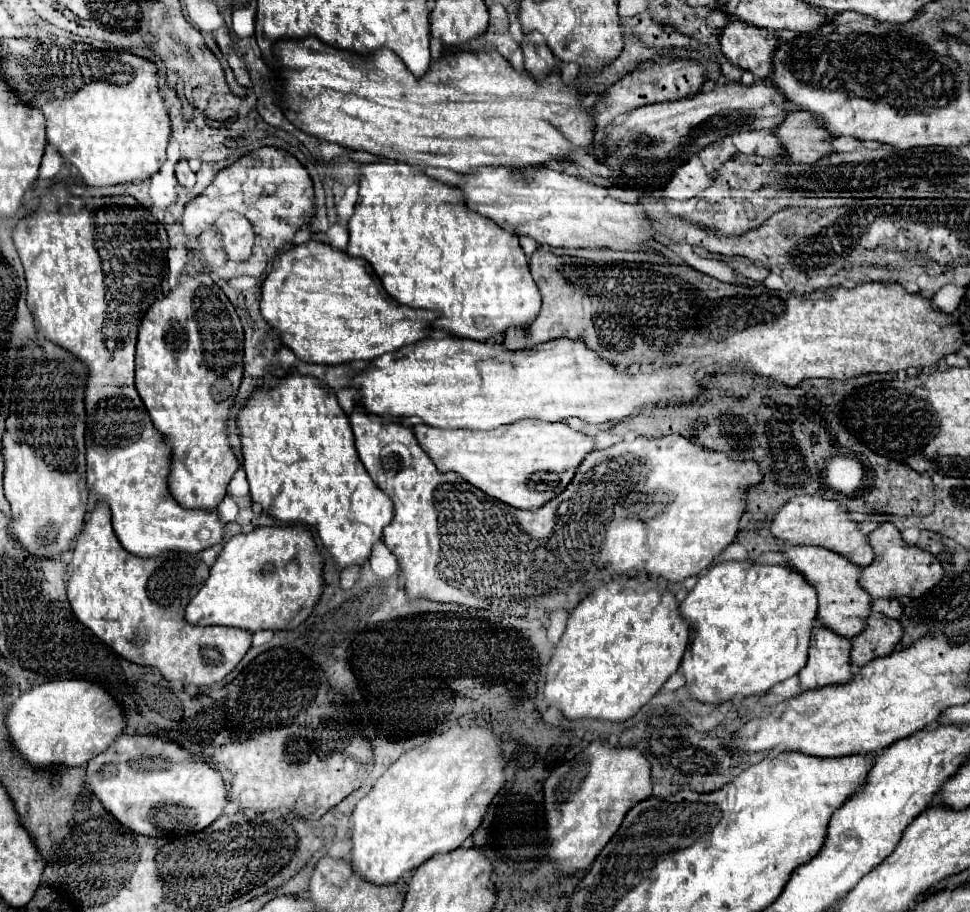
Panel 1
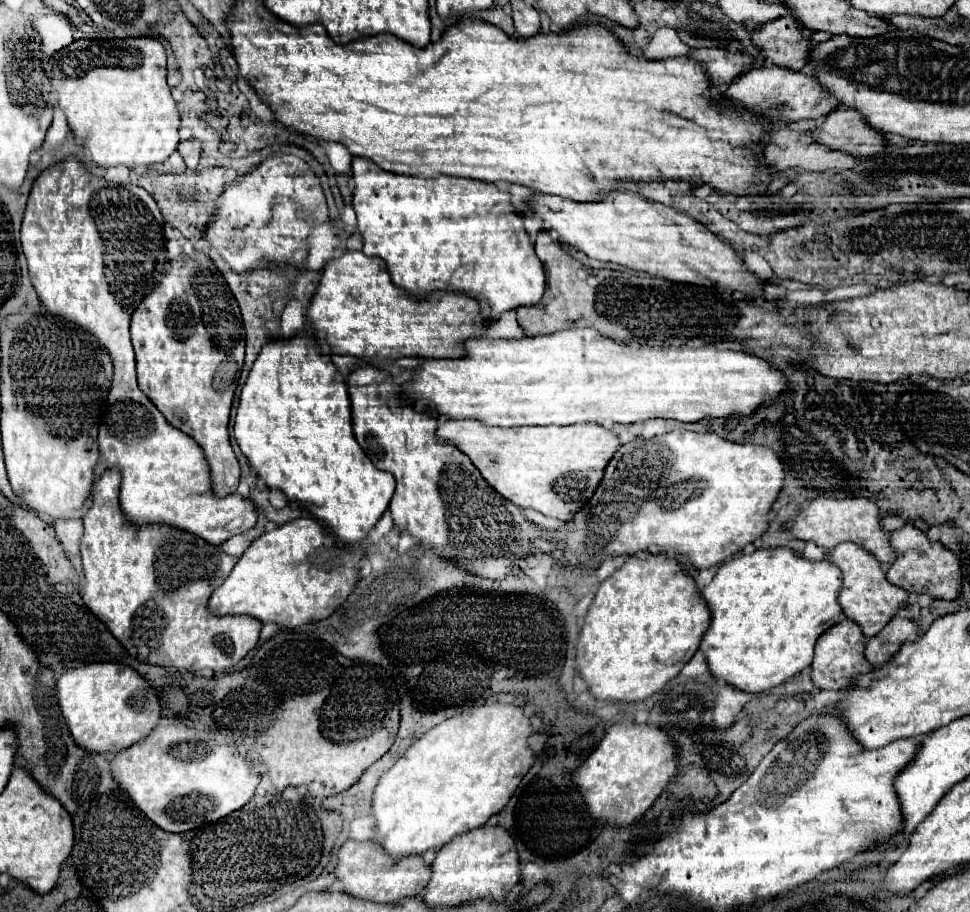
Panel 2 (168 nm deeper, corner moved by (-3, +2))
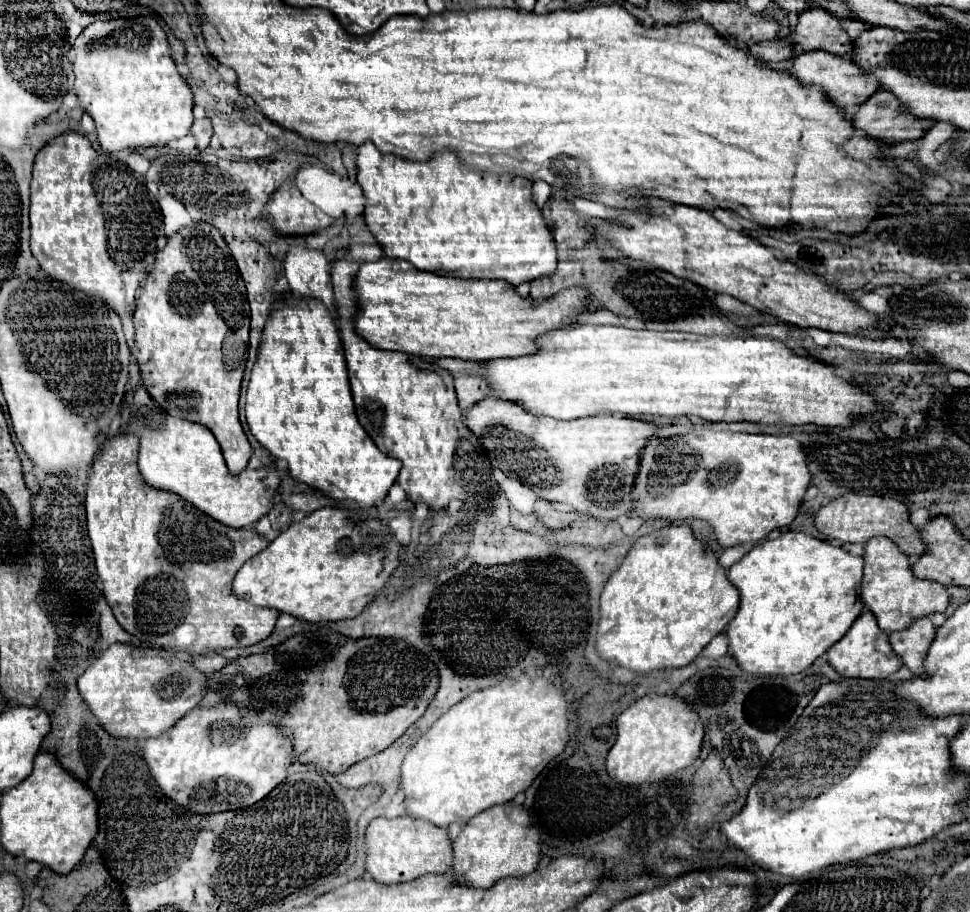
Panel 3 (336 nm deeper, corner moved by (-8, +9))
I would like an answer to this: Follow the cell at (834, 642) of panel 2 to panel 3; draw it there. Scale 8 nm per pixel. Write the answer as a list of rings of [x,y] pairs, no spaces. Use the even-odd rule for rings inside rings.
[[[862,610],[862,614],[854,620],[850,630],[844,634],[842,640],[838,640],[828,652],[828,664],[844,678],[870,678],[870,680],[884,680],[890,674],[894,674],[902,662],[894,654],[894,650],[888,644],[888,634],[882,632],[876,624],[876,618],[870,610]]]

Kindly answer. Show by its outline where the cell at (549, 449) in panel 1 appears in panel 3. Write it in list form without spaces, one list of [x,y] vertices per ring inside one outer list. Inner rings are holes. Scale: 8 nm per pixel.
[[[488,396],[474,404],[464,414],[466,426],[474,432],[474,436],[486,444],[488,460],[494,468],[502,470],[506,476],[522,480],[524,486],[532,488],[540,498],[550,502],[560,502],[572,506],[576,512],[592,516],[596,520],[616,520],[632,508],[630,488],[634,474],[638,470],[638,456],[640,448],[648,442],[654,434],[654,424],[630,420],[630,418],[614,418],[610,414],[590,416],[590,418],[576,418],[570,422],[552,420],[552,418],[538,418],[524,412],[518,404],[510,404],[502,398]]]

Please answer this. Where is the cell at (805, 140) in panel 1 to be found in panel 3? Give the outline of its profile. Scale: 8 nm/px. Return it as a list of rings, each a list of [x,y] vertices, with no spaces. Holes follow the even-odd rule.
[[[886,90],[874,92],[854,114],[854,128],[864,130],[866,136],[886,142],[898,144],[906,140],[918,140],[932,126],[930,120],[918,120],[910,116],[904,106],[894,98],[894,94]]]

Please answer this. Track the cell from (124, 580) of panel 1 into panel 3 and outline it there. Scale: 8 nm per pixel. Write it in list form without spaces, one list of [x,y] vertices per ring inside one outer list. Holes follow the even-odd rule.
[[[118,434],[106,440],[100,458],[92,466],[86,490],[86,522],[94,562],[98,578],[104,584],[104,598],[108,600],[118,624],[142,646],[156,646],[160,650],[186,656],[220,652],[226,648],[246,648],[268,638],[276,624],[278,610],[258,608],[230,592],[232,578],[238,568],[268,542],[254,530],[236,530],[214,522],[176,494],[152,490],[142,480],[136,458],[136,436]]]

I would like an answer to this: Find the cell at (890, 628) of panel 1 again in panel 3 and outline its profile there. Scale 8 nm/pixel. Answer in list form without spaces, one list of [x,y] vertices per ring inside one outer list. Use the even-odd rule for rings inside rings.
[[[916,618],[908,628],[888,634],[890,646],[896,656],[900,656],[902,664],[910,668],[912,674],[922,674],[922,660],[928,652],[930,638],[934,638],[934,624],[928,618]]]

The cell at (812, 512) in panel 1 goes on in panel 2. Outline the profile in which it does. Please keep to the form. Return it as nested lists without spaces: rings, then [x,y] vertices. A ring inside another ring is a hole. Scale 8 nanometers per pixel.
[[[817,497],[805,509],[801,509],[791,533],[793,537],[801,541],[813,541],[819,547],[827,547],[827,549],[833,549],[843,541],[853,541],[857,545],[863,545],[869,553],[873,553],[885,565],[891,565],[897,559],[897,553],[889,543],[889,533],[885,533],[881,527],[879,507],[873,501],[863,497],[859,499]]]

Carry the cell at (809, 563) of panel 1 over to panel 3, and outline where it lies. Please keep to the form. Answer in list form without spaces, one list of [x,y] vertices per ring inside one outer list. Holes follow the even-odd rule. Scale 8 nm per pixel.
[[[882,536],[870,538],[864,544],[864,576],[860,582],[860,600],[876,616],[880,630],[886,634],[910,626],[918,616],[944,612],[948,606],[946,586],[932,580],[914,578],[908,556],[904,556],[894,542]]]

